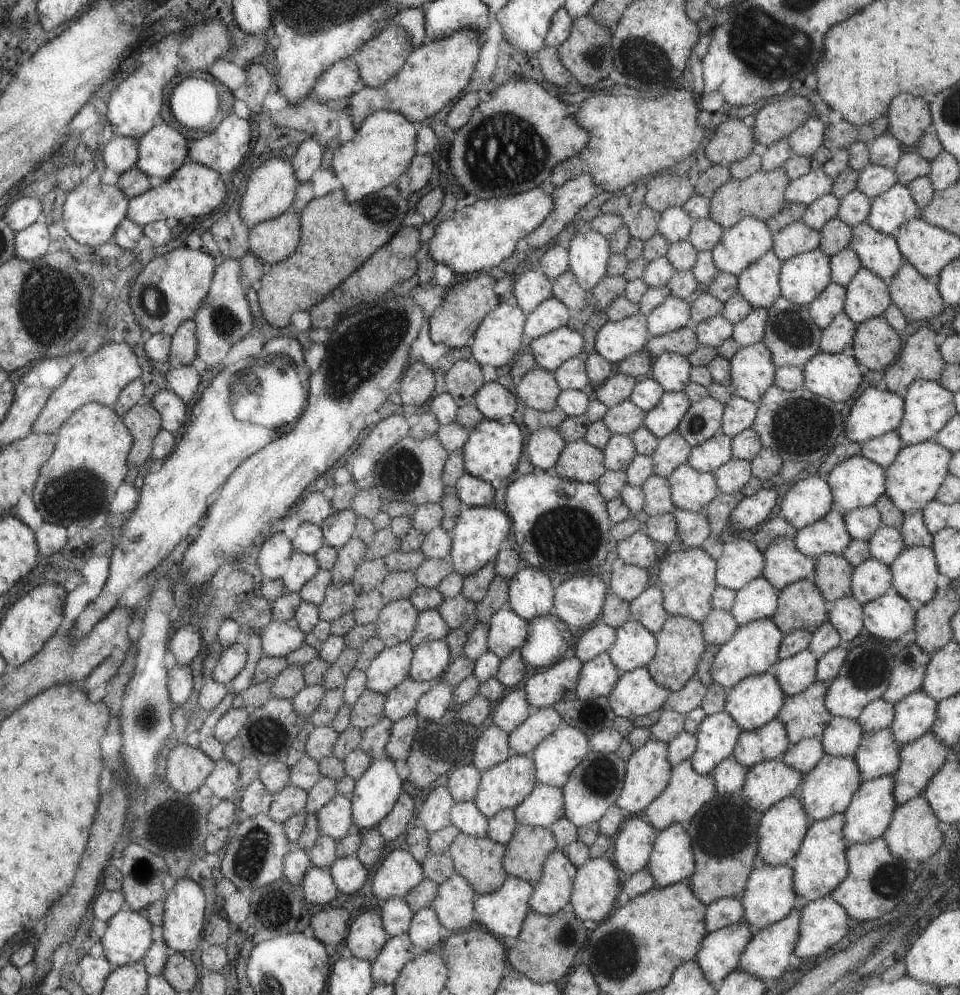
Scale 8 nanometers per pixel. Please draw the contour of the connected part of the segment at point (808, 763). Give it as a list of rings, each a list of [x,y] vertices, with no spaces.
[[[811,737],[789,745],[789,748],[778,758],[785,766],[789,766],[789,768],[804,775],[823,758],[824,754],[821,740]]]

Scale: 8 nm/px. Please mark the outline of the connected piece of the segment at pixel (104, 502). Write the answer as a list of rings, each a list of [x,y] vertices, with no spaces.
[[[96,402],[77,408],[55,433],[53,450],[39,468],[30,497],[45,523],[82,528],[96,514],[107,513],[115,489],[128,470],[125,462],[131,448],[131,434],[111,407]]]

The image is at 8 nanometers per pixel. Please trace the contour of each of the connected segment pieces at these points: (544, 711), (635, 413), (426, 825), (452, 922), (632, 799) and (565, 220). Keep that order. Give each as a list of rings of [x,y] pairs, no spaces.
[[[552,706],[532,710],[521,724],[508,732],[509,750],[515,755],[529,755],[541,740],[561,725],[561,717]]]
[[[627,399],[608,408],[601,420],[612,435],[630,435],[642,426],[645,413]]]
[[[446,786],[431,790],[421,802],[421,806],[416,808],[417,812],[414,812],[416,824],[421,825],[428,833],[449,825],[448,814],[453,803]]]
[[[457,874],[438,884],[430,907],[443,932],[454,933],[470,928],[474,921],[472,912],[475,897],[467,881]]]
[[[649,739],[641,748],[636,748],[624,762],[624,775],[621,792],[617,795],[614,804],[629,814],[641,812],[646,804],[655,800],[667,784],[671,766],[667,760],[667,744]]]
[[[583,173],[553,188],[553,208],[541,224],[523,238],[527,247],[535,250],[552,242],[567,224],[575,221],[577,212],[596,195],[595,186],[593,178]]]

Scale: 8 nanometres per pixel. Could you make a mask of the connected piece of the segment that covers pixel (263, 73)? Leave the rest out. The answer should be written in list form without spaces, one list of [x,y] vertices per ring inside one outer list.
[[[264,62],[249,63],[245,68],[245,82],[235,89],[233,96],[245,103],[250,114],[258,114],[261,102],[269,90],[268,67]]]

